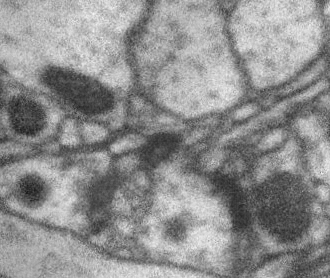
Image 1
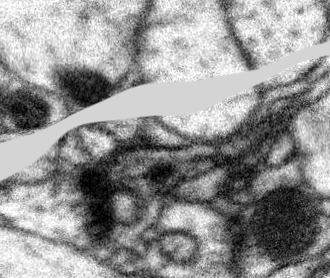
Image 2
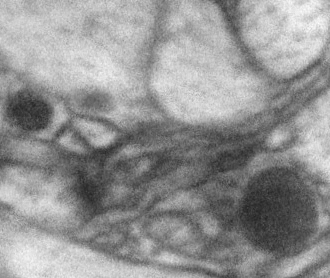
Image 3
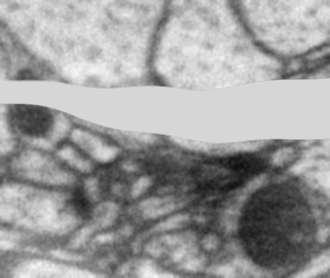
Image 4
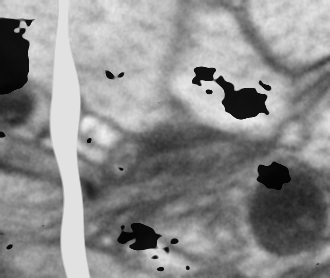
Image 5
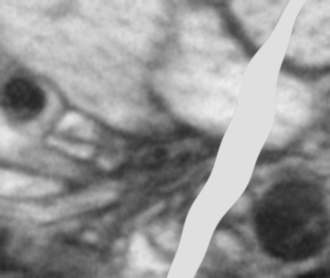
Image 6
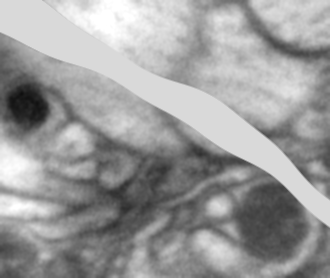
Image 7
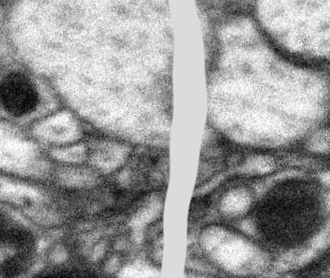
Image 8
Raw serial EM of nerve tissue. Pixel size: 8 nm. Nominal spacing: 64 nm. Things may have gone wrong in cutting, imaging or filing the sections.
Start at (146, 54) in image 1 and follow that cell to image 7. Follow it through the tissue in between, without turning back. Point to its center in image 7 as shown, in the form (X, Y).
(246, 81)

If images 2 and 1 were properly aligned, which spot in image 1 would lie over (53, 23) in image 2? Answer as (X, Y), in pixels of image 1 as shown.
(57, 39)

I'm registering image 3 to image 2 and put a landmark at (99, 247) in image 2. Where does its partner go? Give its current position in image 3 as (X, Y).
(95, 233)

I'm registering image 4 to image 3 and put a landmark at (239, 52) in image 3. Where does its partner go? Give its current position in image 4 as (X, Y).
(239, 33)

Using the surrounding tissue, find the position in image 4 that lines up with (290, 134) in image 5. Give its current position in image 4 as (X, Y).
(284, 156)

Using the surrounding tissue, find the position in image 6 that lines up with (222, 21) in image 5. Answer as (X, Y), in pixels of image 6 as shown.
(200, 16)

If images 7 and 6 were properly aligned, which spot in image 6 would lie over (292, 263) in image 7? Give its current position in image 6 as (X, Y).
(315, 259)

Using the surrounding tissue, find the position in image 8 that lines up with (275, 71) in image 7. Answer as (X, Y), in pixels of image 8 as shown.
(279, 85)

